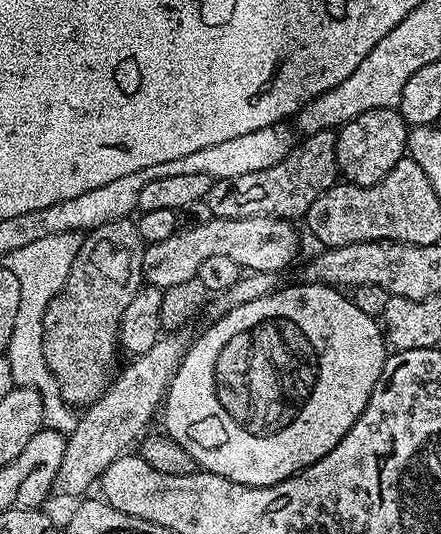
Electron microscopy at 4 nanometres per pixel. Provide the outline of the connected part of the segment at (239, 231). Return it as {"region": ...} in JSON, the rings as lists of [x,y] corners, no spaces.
{"region":[[[272,215],[265,217],[241,217],[240,219],[217,219],[212,217],[206,225],[185,227],[173,233],[173,237],[165,237],[160,243],[149,243],[143,248],[143,278],[148,284],[168,288],[181,285],[181,281],[189,281],[198,276],[201,264],[208,257],[230,257],[237,261],[240,269],[256,273],[259,271],[282,272],[295,259],[299,251],[299,235],[295,232],[296,224],[290,219],[275,219]]]}

